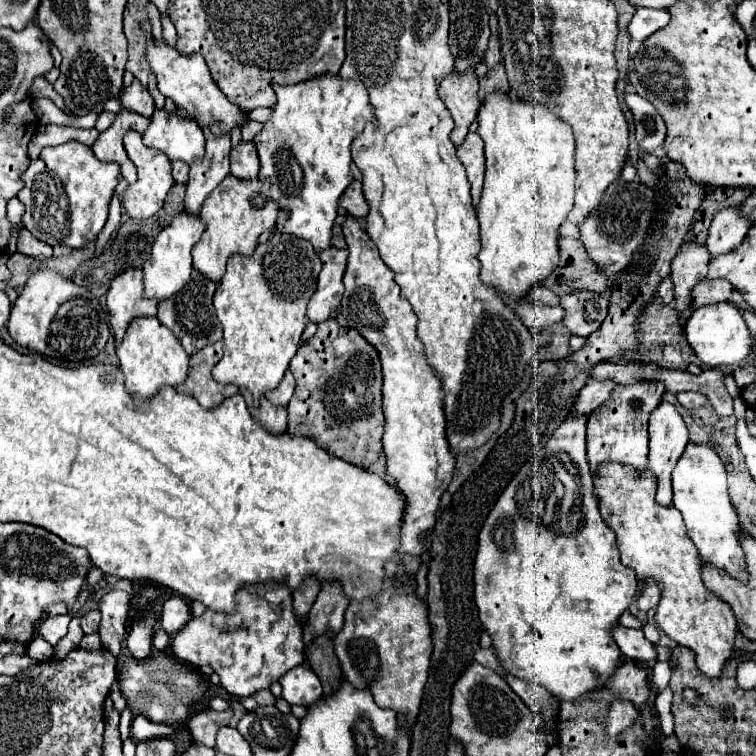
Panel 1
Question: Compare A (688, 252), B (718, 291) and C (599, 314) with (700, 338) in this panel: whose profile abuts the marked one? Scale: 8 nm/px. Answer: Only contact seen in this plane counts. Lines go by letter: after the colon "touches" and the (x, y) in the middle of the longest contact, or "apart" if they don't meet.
A: touches (688, 317)
B: touches (711, 304)
C: apart

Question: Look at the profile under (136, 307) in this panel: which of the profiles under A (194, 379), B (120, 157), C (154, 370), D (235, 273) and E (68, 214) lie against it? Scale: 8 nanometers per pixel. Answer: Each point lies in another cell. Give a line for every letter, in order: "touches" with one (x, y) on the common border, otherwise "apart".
A: apart
B: apart
C: touches (130, 325)
D: apart
E: apart

